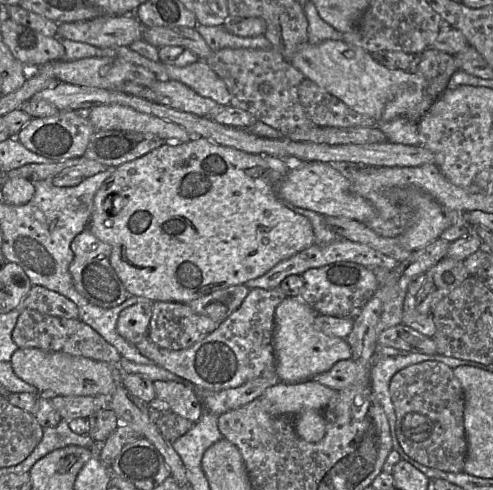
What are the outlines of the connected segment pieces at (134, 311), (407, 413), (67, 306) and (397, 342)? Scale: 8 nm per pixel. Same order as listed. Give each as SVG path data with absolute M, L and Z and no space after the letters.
M143 300L125 308L119 315L117 331L129 343L136 345L147 337L153 302Z
M437 361L409 365L393 375L389 392L396 415L395 434L404 453L430 468L444 472L464 472L467 456L465 399L453 369Z
M33 285L20 305L20 309L32 309L40 313L79 319L77 305L69 298L39 285Z
M403 323L383 330L377 337L377 341L380 345L408 353L437 354L437 346L432 337L425 336Z

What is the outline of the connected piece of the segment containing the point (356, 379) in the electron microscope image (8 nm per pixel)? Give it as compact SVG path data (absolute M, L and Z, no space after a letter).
M347 359L336 362L331 369L314 376L311 380L321 383L336 391L350 385L370 386L370 369Z

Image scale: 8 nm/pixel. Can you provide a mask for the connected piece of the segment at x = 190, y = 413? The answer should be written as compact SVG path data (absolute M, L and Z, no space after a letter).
M153 381L156 397L170 405L170 411L196 423L204 414L201 400L189 381Z

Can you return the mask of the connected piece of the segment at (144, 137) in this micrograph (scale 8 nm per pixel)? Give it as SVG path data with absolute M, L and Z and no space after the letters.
M123 130L96 131L91 136L82 157L97 161L108 168L116 168L166 143L167 140L151 133Z

